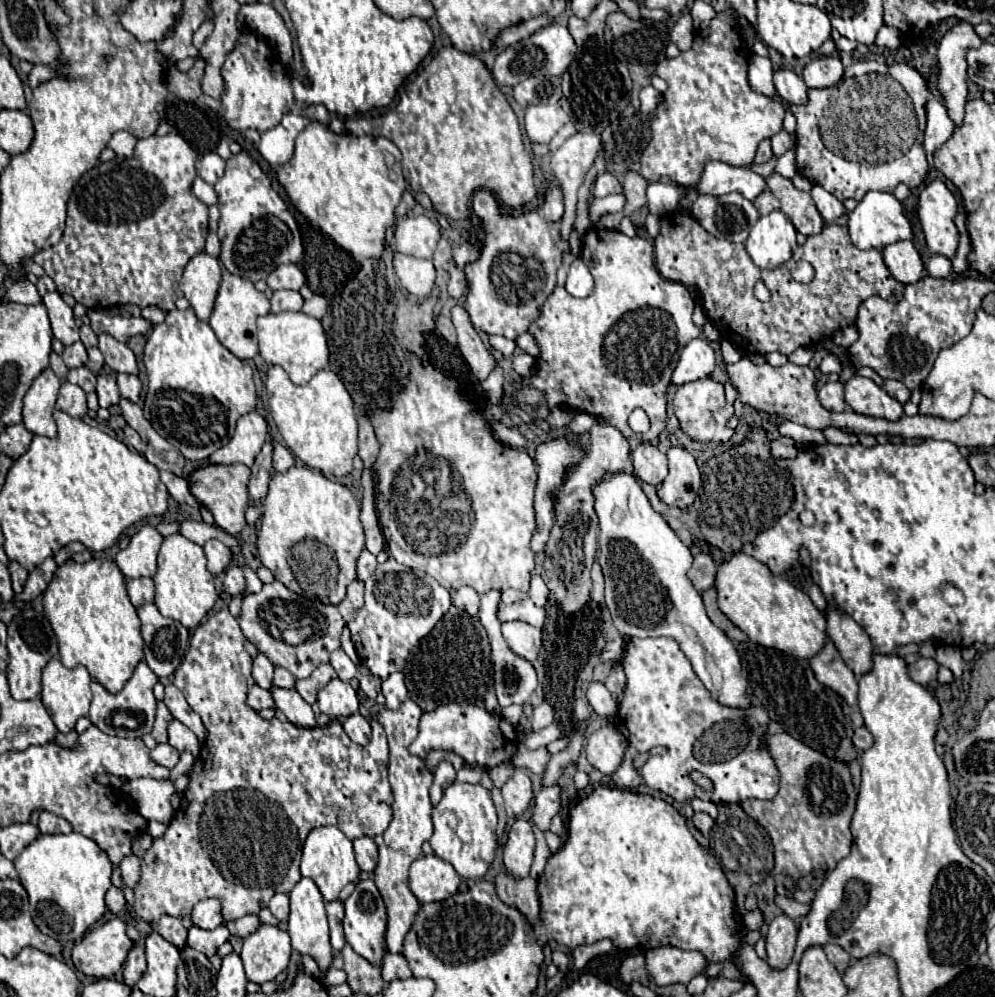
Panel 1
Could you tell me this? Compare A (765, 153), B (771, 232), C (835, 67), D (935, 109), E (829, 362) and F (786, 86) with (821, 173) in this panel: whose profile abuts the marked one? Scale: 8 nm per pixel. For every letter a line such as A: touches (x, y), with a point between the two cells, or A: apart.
A: apart
B: apart
C: touches (829, 86)
D: touches (925, 127)
E: apart
F: touches (806, 102)

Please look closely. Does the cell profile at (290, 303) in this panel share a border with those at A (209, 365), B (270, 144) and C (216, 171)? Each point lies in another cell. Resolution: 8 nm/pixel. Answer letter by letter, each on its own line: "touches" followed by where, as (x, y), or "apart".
A: apart
B: apart
C: apart

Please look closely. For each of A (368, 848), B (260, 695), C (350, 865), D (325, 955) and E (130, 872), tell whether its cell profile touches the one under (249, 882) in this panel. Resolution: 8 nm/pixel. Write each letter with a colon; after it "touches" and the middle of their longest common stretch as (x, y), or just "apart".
A: touches (363, 836)
B: touches (247, 701)
C: touches (309, 833)
D: touches (295, 884)
E: touches (140, 873)

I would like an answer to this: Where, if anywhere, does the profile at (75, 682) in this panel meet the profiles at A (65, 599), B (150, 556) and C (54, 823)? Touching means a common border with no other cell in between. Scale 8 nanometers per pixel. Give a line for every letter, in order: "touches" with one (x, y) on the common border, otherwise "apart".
A: touches (75, 666)
B: apart
C: apart

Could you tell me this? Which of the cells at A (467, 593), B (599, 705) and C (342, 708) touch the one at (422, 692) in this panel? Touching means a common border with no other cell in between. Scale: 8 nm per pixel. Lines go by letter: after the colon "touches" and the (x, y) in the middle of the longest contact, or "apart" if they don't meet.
A: touches (464, 611)
B: apart
C: apart

